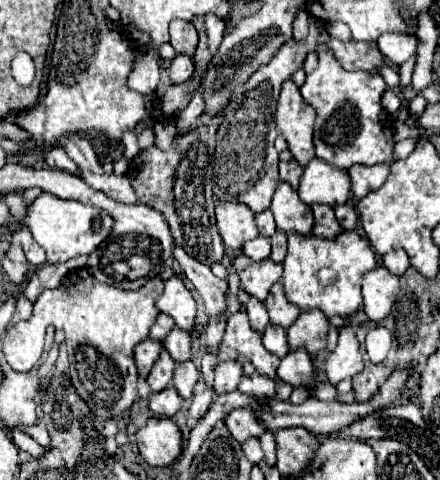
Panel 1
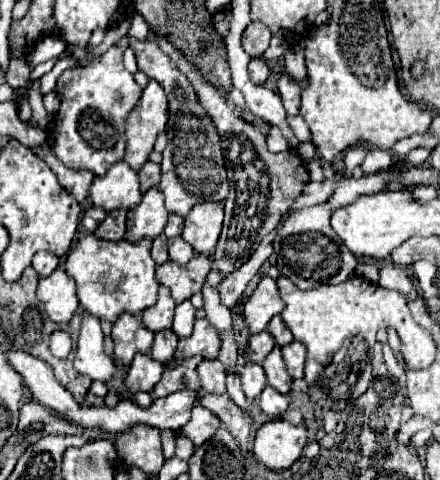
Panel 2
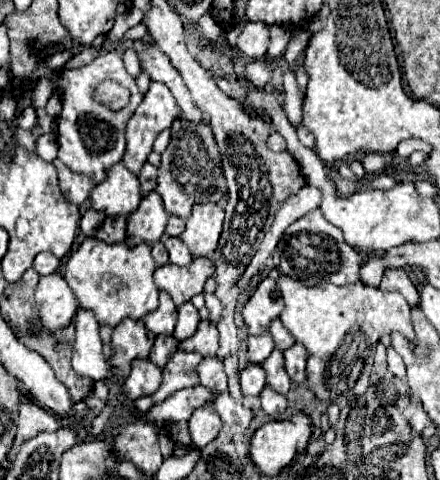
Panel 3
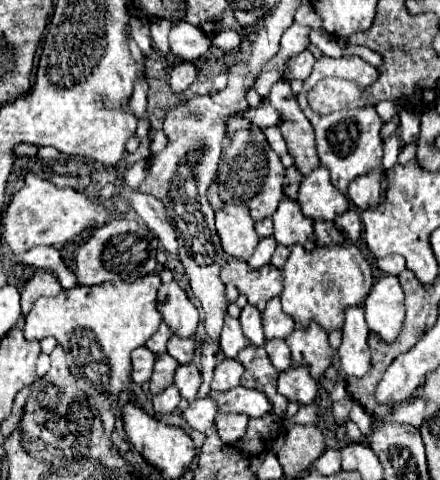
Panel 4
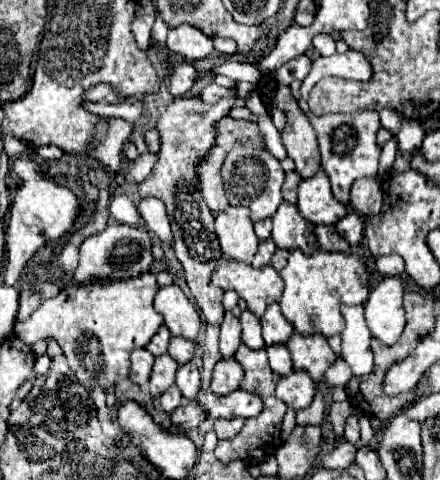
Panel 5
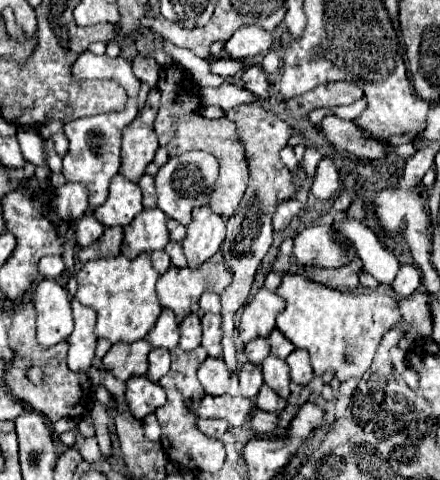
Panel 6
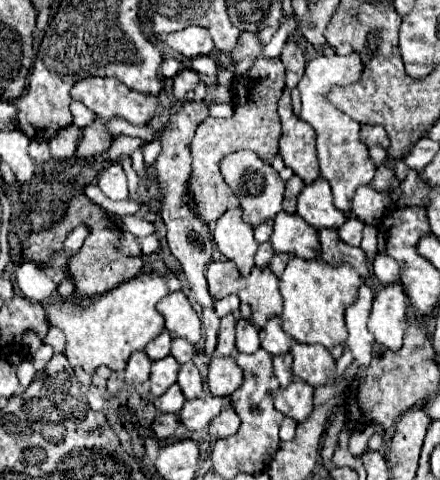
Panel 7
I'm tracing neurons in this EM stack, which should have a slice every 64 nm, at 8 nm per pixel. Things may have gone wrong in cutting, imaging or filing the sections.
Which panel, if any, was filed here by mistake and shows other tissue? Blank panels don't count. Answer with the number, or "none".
none

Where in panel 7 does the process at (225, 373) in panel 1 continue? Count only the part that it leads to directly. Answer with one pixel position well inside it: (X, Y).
(225, 376)

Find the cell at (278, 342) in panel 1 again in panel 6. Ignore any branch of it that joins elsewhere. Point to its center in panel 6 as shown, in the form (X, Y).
(158, 360)

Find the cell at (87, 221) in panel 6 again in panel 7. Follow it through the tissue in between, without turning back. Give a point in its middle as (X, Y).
(351, 233)

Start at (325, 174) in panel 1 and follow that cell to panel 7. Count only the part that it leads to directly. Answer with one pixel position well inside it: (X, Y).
(316, 205)

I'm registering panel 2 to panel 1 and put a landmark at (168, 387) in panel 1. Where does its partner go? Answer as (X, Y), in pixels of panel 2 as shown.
(271, 387)

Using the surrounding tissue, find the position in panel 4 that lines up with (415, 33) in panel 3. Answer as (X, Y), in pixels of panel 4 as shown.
(24, 33)

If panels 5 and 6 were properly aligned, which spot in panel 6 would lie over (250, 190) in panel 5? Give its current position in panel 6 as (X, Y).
(189, 190)

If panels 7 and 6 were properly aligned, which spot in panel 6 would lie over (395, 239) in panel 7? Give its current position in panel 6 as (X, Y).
(44, 239)

